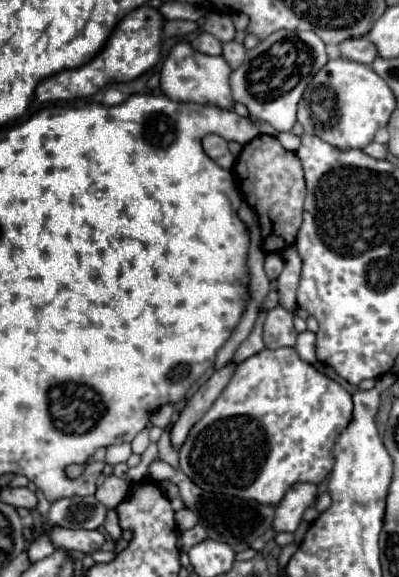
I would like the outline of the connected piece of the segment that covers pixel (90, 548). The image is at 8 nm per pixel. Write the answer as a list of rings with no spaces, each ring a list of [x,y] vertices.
[[[51,529],[51,541],[55,547],[63,547],[67,551],[79,551],[79,553],[93,553],[99,551],[105,543],[103,533],[99,531],[73,531],[73,529]]]

